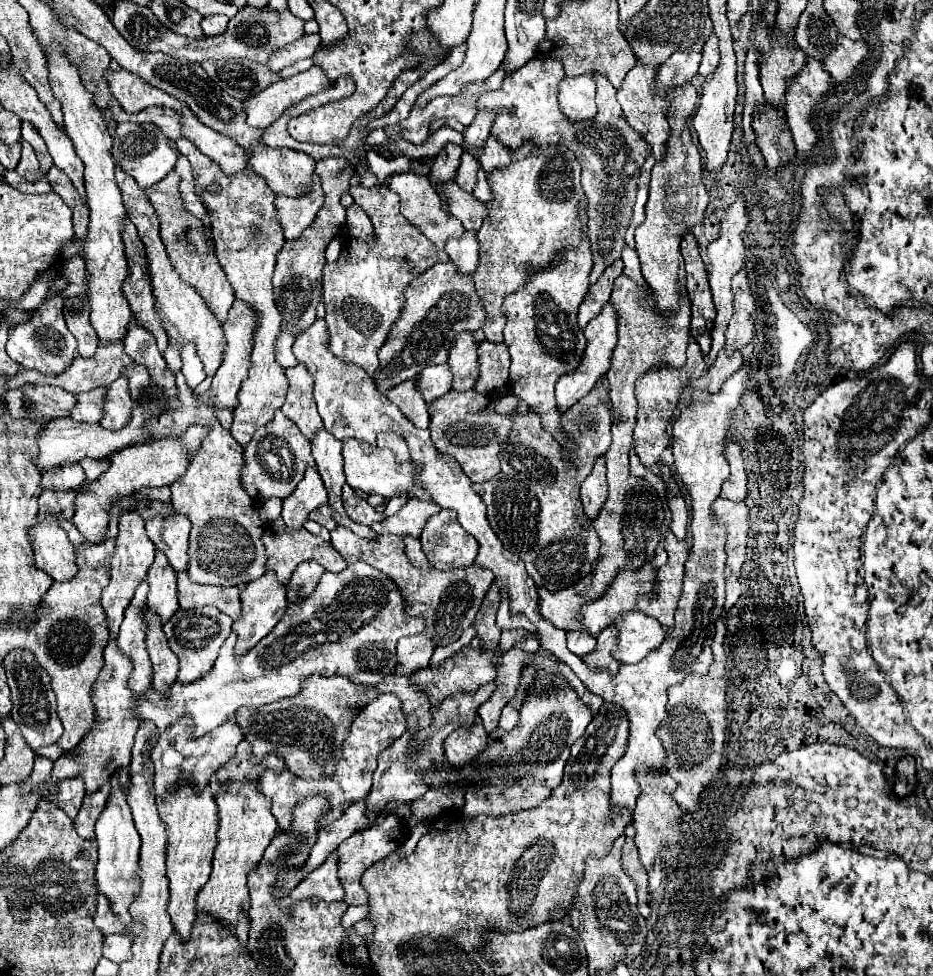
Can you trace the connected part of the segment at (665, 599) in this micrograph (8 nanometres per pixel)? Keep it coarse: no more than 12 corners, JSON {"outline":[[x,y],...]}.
{"outline":[[667,532],[667,564],[637,610],[673,626],[689,544]]}

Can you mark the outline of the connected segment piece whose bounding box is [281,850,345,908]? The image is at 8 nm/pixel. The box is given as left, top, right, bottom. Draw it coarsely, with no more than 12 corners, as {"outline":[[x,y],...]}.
{"outline":[[335,850],[319,868],[293,888],[281,902],[311,896],[327,902],[341,900],[345,890],[337,878]]}

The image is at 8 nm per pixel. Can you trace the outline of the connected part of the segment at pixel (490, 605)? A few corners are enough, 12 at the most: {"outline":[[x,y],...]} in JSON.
{"outline":[[493,582],[473,622],[485,648],[495,648],[501,630],[495,624],[501,590]]}

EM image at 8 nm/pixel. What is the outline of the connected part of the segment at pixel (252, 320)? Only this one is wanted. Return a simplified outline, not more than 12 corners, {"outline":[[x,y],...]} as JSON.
{"outline":[[235,299],[223,322],[225,354],[200,398],[235,408],[251,366],[257,314]]}

